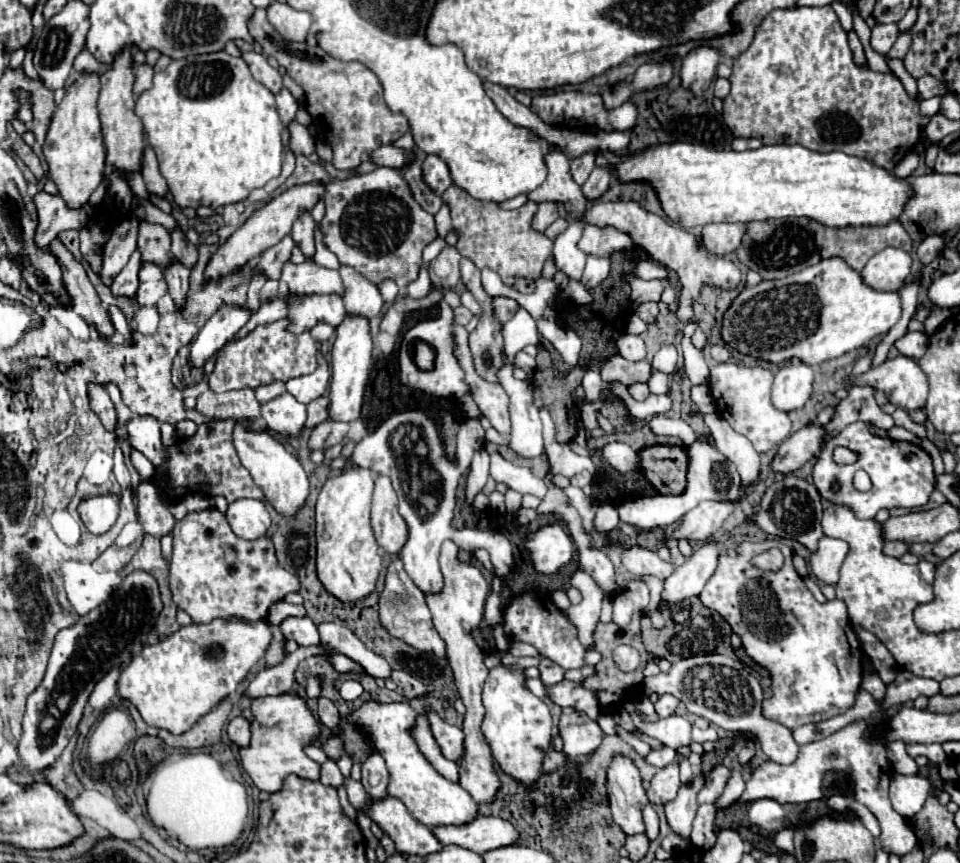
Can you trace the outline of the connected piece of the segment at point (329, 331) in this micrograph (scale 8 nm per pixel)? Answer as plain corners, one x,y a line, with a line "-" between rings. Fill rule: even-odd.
318,323
318,325
314,325
312,327
312,331
310,331
312,335
314,335
314,339
316,341
328,341
332,335
334,335
334,327
332,325
328,325
328,323

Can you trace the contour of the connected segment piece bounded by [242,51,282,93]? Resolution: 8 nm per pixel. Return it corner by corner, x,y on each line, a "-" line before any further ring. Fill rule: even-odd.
242,51
242,59
248,63
252,75
256,81
260,81
262,85
266,85
272,93
280,91
282,87
282,79
280,79
280,73
278,69
270,67
266,57
262,53
254,53
254,51

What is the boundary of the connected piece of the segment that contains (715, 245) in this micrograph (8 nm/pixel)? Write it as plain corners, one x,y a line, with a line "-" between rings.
712,223
702,229
702,243
712,255
726,255
740,247
744,233
748,231
746,223

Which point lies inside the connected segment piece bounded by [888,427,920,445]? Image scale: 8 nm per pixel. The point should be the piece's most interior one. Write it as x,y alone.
897,433

